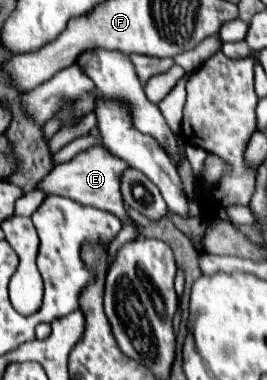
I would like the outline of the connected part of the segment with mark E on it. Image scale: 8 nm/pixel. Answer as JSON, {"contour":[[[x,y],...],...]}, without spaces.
{"contour":[[[93,145],[91,149],[75,155],[71,161],[55,165],[51,169],[51,173],[43,181],[39,181],[37,189],[47,195],[69,197],[81,205],[91,205],[91,207],[109,211],[117,216],[122,223],[125,223],[129,221],[129,217],[123,205],[121,191],[119,191],[119,179],[121,179],[121,173],[125,167],[127,167],[127,163],[113,157],[103,145]]]}

